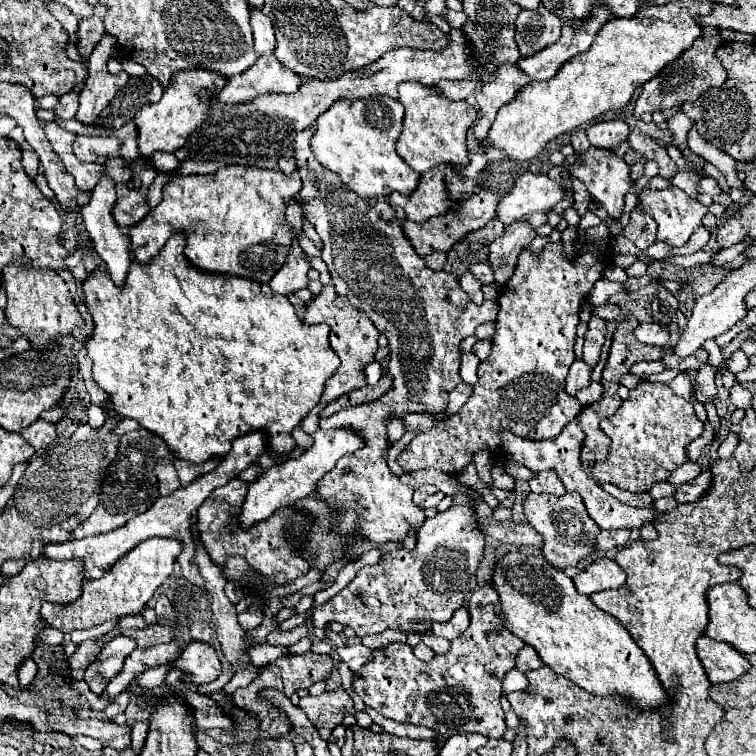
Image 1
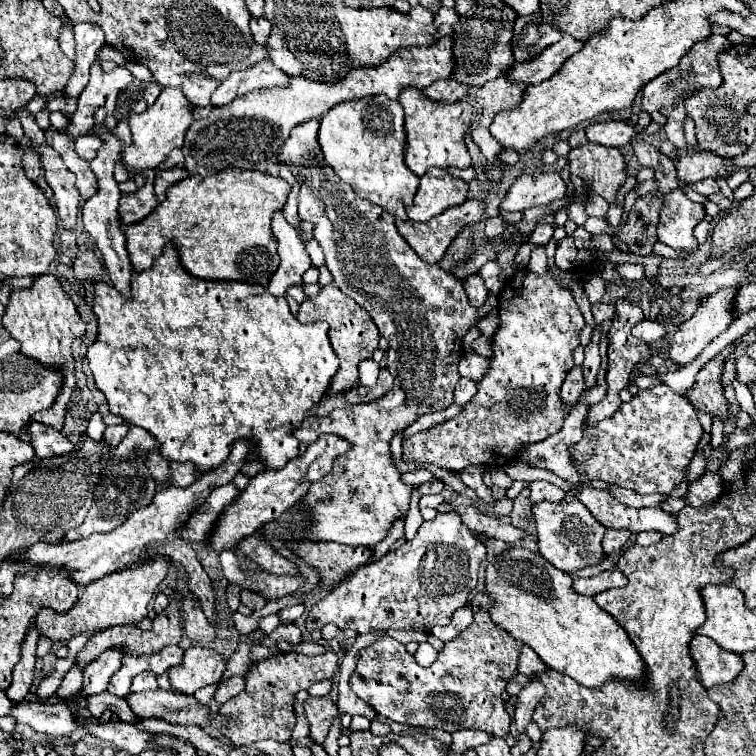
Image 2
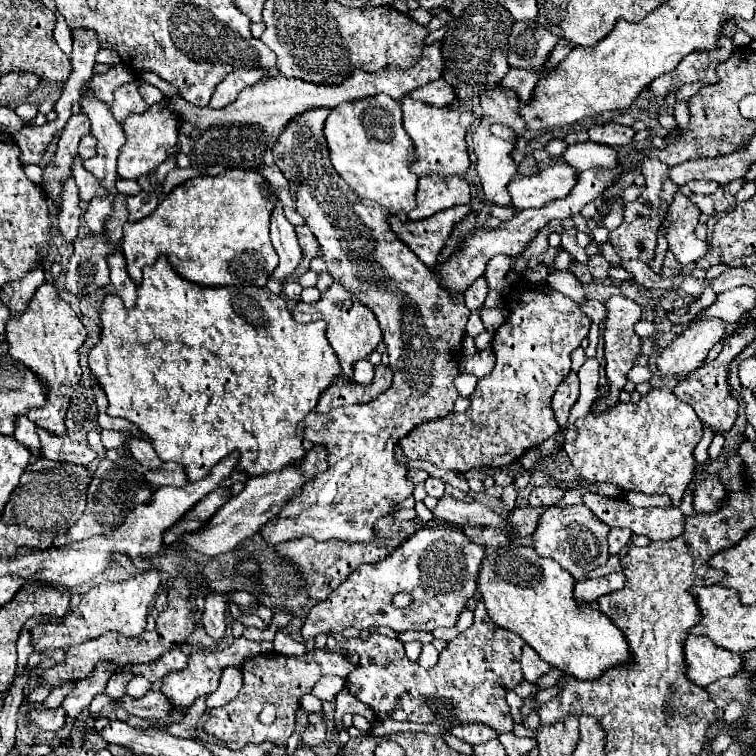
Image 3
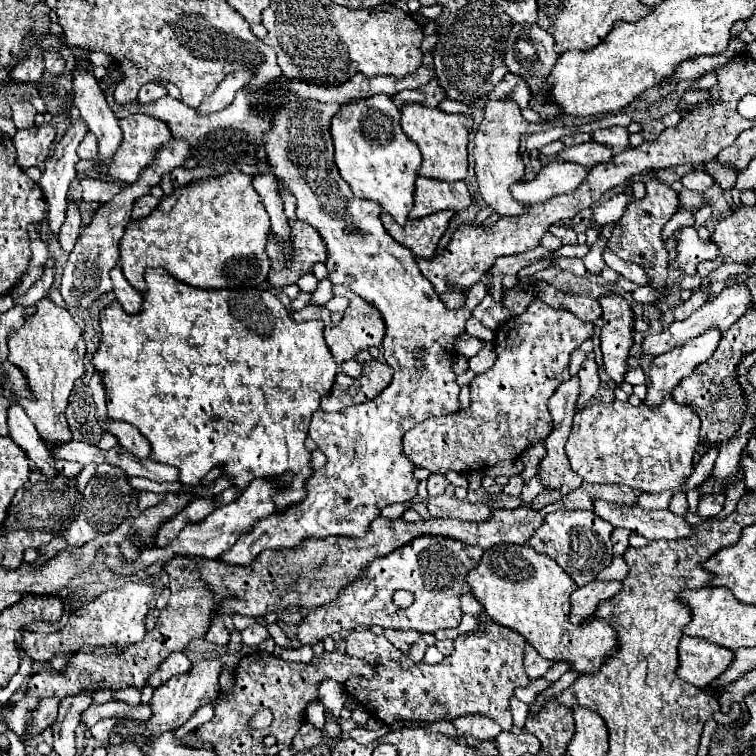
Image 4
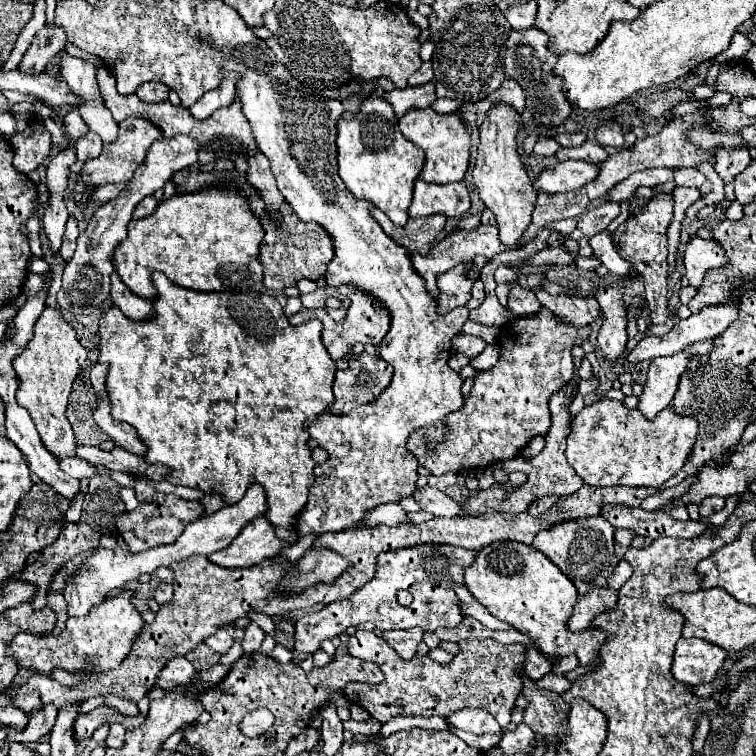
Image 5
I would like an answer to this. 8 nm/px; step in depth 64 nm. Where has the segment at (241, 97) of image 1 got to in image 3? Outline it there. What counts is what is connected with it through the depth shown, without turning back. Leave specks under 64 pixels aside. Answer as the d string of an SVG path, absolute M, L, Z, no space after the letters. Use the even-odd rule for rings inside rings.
M238 68L234 72L230 72L214 90L214 96L210 98L210 108L222 108L228 106L230 102L234 102L234 98L244 90L244 86L254 86L260 80L266 80L268 72L266 70L258 70L258 68Z

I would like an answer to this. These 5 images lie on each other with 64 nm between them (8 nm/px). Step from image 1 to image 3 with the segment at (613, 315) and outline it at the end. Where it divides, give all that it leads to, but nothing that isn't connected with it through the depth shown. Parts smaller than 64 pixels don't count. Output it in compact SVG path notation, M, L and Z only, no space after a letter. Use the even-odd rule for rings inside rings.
M586 300L586 302L582 302L582 304L580 304L580 310L582 310L594 324L598 324L598 322L602 322L602 320L606 318L606 308L604 308L604 304L598 302L598 300Z

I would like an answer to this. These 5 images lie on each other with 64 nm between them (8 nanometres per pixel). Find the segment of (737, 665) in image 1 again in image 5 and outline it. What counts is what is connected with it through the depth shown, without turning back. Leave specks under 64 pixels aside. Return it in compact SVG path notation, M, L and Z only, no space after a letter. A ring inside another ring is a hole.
M680 638L676 642L672 676L688 686L698 686L712 682L724 664L726 650L708 644L700 638Z

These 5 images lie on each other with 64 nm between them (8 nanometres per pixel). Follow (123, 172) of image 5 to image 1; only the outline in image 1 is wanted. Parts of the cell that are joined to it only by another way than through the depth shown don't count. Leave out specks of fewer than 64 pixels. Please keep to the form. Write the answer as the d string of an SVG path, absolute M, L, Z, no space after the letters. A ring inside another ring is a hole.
M208 70L178 72L174 76L172 84L164 88L160 102L142 106L142 110L134 116L134 124L136 124L136 132L138 132L138 154L140 154L140 158L150 160L152 154L158 150L176 152L178 148L182 148L186 144L188 136L196 128L200 128L200 124L206 120L208 106L212 104L212 102L202 102L196 92L208 88L212 92L212 96L216 96L218 90L222 90L224 82L226 82L226 78L222 78L216 72L208 72Z

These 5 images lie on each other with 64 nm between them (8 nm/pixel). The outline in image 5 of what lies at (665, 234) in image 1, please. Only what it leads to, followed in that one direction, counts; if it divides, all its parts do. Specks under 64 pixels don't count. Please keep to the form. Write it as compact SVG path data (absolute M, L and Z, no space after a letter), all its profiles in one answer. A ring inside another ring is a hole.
M692 238L684 252L684 266L686 266L686 278L688 282L698 288L704 282L704 276L712 268L726 266L728 258L722 246L716 240L702 240Z

